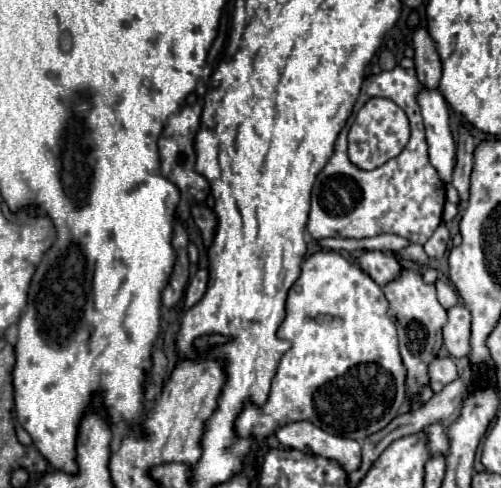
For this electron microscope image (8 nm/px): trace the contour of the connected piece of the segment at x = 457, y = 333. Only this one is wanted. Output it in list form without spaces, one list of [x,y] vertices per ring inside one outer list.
[[[453,306],[447,310],[449,318],[443,326],[443,340],[451,356],[463,358],[469,354],[469,334],[471,334],[471,314],[465,306]]]

